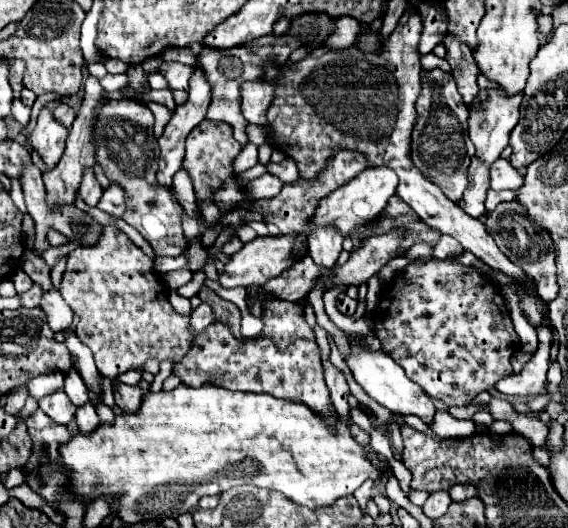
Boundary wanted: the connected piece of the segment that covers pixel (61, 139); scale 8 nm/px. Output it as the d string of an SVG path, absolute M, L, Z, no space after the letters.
M41 108L37 126L35 126L33 134L29 136L29 140L31 140L31 146L41 154L41 158L47 166L45 170L51 170L59 162L67 136L69 136L69 128L63 126L59 120L55 120L53 110Z

